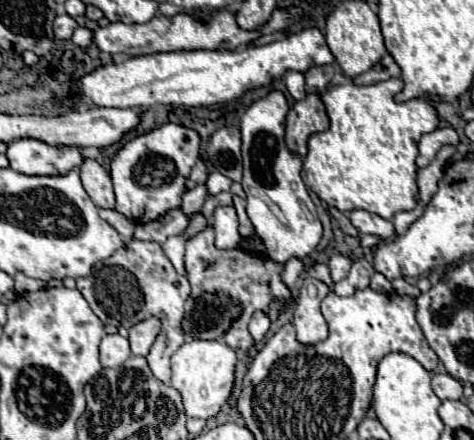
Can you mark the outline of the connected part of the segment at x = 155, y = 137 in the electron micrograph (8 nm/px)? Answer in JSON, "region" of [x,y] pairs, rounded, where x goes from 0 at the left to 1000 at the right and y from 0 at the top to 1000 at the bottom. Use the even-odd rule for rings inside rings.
{"region":[[[346,282],[312,305],[287,309],[236,359],[236,418],[245,477],[266,495],[316,505],[380,468],[392,405],[422,355],[422,309],[376,282]]]}

